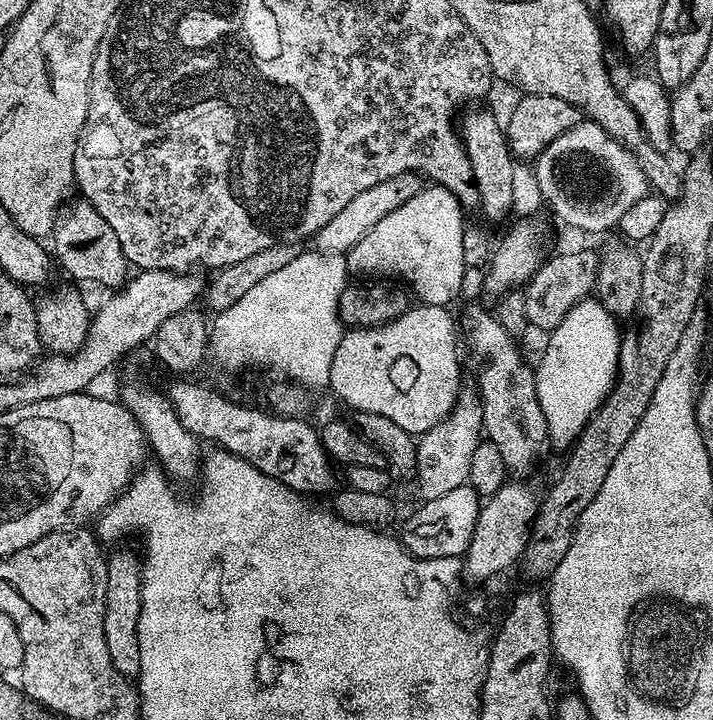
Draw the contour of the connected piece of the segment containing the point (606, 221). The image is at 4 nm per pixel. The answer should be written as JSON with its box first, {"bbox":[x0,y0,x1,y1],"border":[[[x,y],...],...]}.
{"bbox":[535,118,650,232],"border":[[[584,118],[563,132],[535,157],[536,184],[548,208],[564,224],[580,232],[615,229],[622,214],[638,198],[649,195],[650,185],[635,158],[601,125]]]}

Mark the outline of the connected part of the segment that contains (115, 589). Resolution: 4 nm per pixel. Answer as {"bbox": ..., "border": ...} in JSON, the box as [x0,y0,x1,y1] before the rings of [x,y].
{"bbox":[104,548,142,678],"border":[[[120,548],[117,552],[109,551],[106,556],[108,573],[106,574],[106,606],[104,607],[104,633],[106,634],[106,650],[110,650],[110,662],[114,662],[114,670],[125,678],[136,678],[140,674],[142,654],[138,651],[138,614],[142,604],[140,590],[140,570],[142,560],[128,548]]]}

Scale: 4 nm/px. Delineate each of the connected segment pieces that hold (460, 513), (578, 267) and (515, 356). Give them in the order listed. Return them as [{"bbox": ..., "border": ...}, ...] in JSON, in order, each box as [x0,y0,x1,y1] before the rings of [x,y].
[{"bbox":[398,484,481,560],"border":[[[468,484],[458,486],[456,490],[450,490],[450,494],[442,494],[442,498],[425,500],[419,505],[421,508],[405,522],[404,529],[398,532],[398,539],[410,555],[423,560],[443,556],[463,557],[464,551],[468,549],[468,539],[472,536],[472,527],[476,524],[481,503],[481,497],[477,496],[475,490]]]},{"bbox":[523,252,598,334],"border":[[[560,252],[557,256],[549,255],[540,268],[532,275],[523,289],[526,302],[526,318],[533,329],[541,328],[544,334],[551,333],[562,322],[562,318],[568,312],[568,309],[576,303],[577,300],[585,299],[593,291],[596,283],[596,270],[598,267],[598,256],[592,252]]]},{"bbox":[460,307,547,474],"border":[[[468,307],[463,318],[460,318],[460,328],[469,346],[482,359],[488,360],[480,368],[478,383],[484,419],[483,435],[498,446],[509,473],[524,474],[535,464],[542,442],[547,439],[545,415],[537,398],[535,371],[522,358],[515,339],[489,309]]]}]

